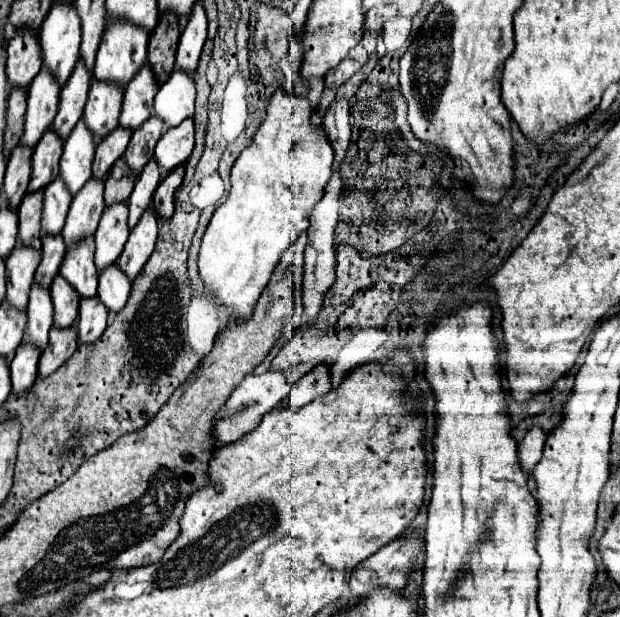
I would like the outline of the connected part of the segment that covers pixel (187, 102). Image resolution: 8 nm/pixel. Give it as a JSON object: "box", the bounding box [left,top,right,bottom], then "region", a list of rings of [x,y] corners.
{"box":[154,71,196,131],"region":[[[174,71],[154,97],[154,113],[164,121],[164,131],[194,115],[194,99],[196,87],[192,75]]]}

